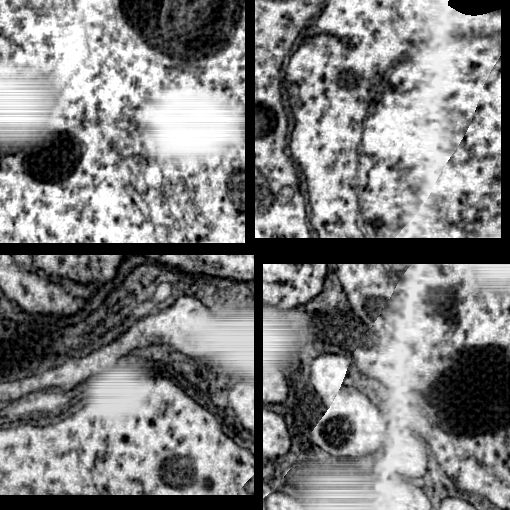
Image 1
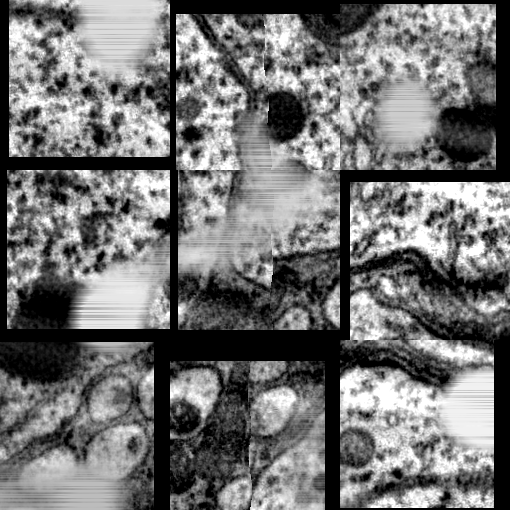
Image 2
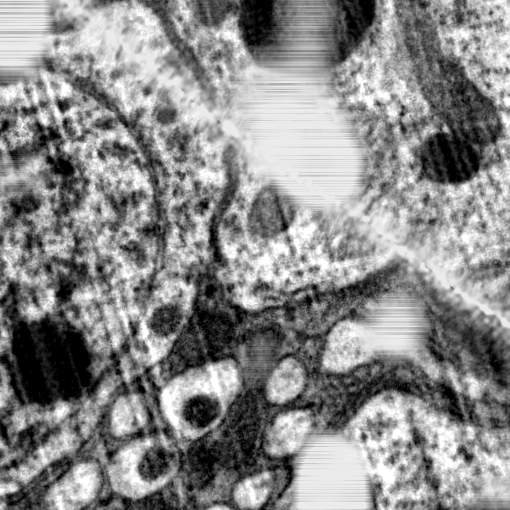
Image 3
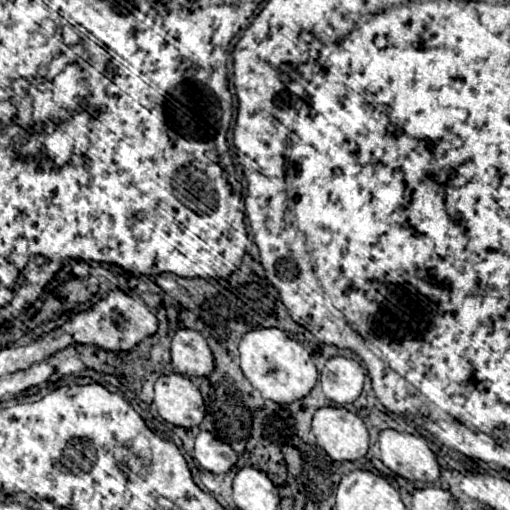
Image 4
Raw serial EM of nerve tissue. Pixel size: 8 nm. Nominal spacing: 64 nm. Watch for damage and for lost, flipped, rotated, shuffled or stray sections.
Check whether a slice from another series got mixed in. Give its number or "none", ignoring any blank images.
none

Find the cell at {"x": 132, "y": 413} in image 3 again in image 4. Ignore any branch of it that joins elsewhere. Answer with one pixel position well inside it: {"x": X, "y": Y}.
{"x": 342, "y": 379}

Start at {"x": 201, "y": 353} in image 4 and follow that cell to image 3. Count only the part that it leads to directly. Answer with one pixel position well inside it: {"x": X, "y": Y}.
{"x": 290, "y": 378}

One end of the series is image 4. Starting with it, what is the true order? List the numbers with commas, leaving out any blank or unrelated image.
4, 2, 1, 3

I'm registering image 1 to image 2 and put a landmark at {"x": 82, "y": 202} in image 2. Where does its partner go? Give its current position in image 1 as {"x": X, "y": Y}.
{"x": 456, "y": 272}

